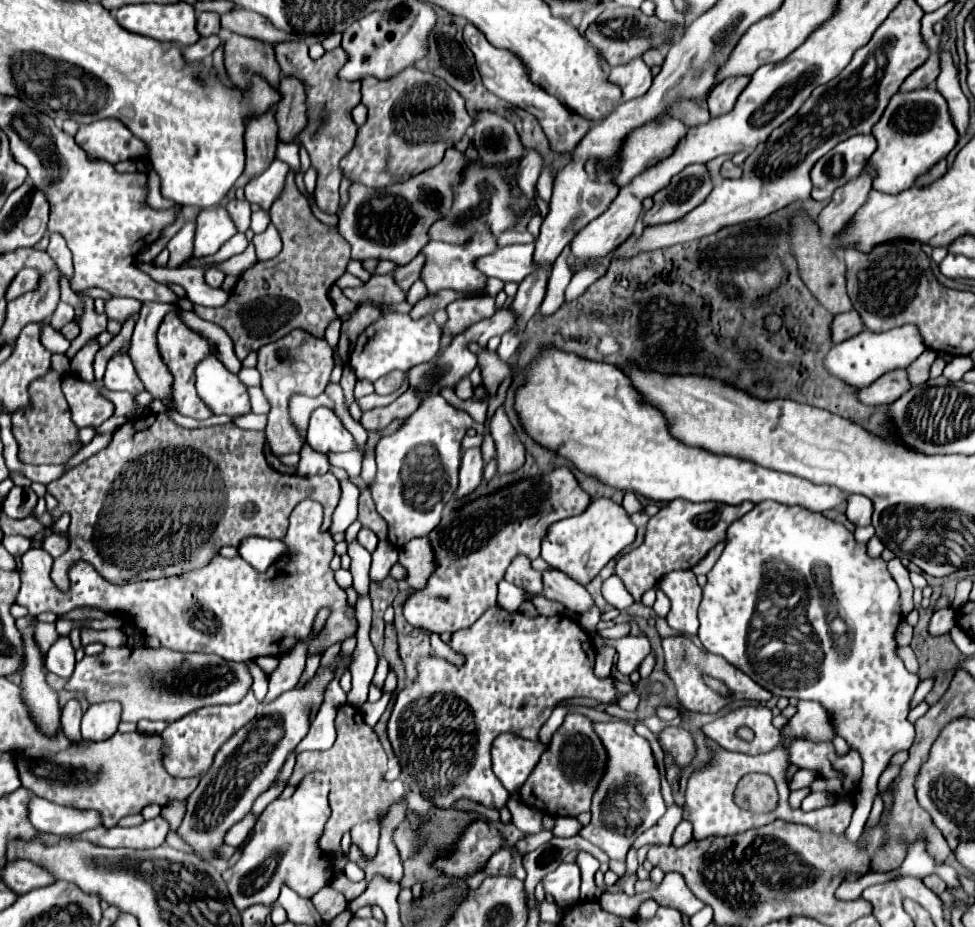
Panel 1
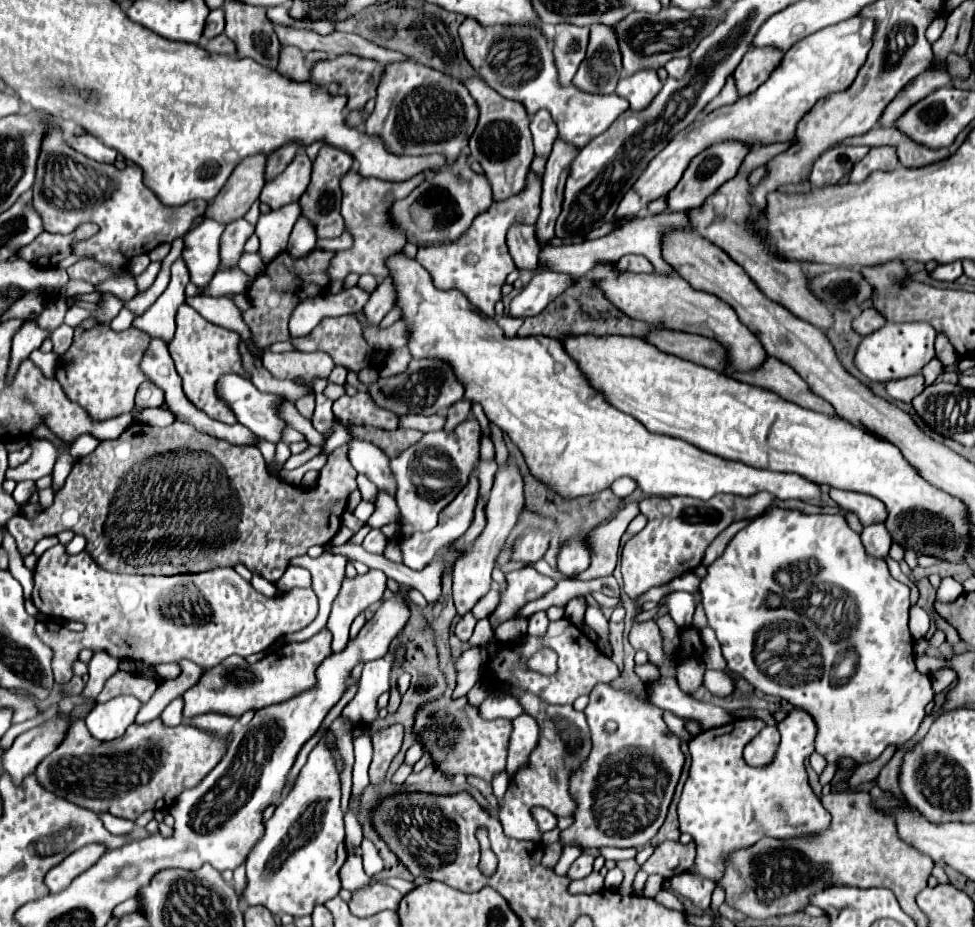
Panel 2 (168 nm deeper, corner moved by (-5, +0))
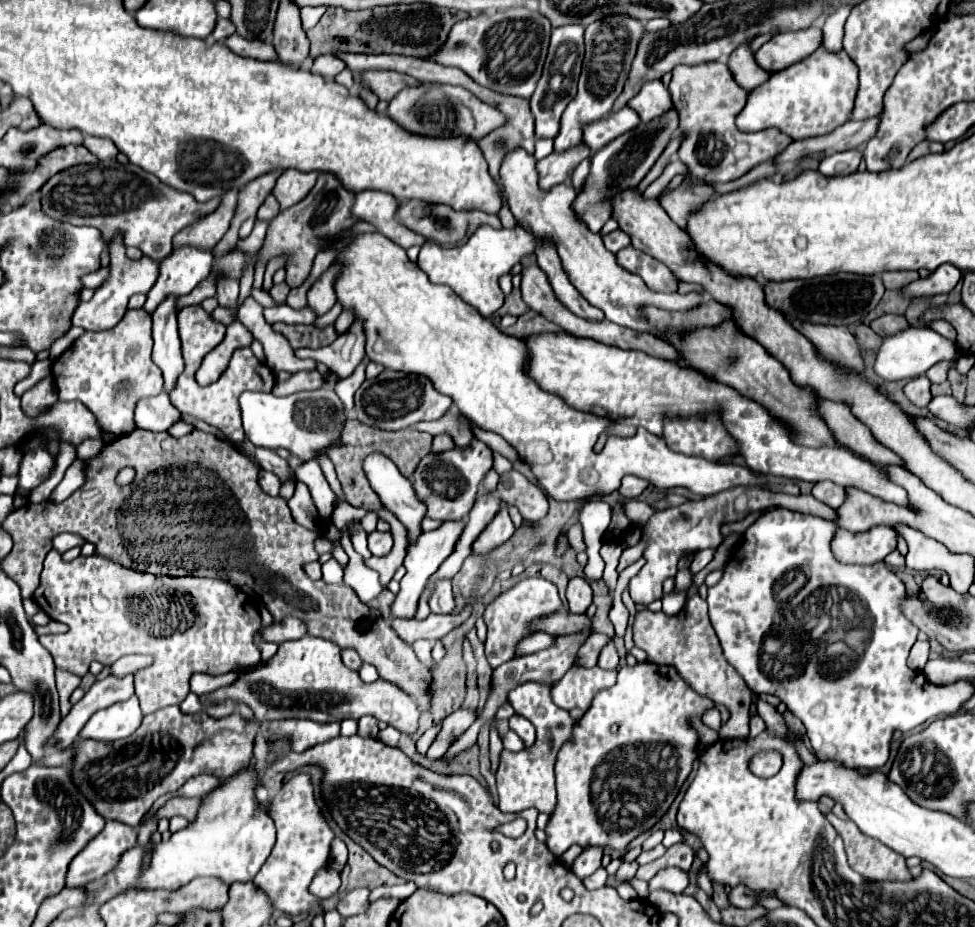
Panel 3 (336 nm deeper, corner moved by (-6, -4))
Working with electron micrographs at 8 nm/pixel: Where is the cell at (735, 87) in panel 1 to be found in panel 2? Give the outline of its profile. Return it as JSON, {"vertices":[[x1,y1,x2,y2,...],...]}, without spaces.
{"vertices":[[755,48,745,54,745,60,733,72,739,96,747,96,755,92,761,82,769,78,769,72,777,68,777,60,781,60,783,52,773,52,773,48]]}

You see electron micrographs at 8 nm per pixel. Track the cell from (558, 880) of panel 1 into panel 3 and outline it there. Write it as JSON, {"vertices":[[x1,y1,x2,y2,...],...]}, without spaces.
{"vertices":[[584,848,584,852,574,860,572,872,580,880,584,880,600,868,600,862,602,862,602,848]]}

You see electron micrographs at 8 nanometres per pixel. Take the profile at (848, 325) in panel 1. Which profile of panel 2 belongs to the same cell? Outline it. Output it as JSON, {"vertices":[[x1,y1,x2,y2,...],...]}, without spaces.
{"vertices":[[869,308,869,310,863,310,855,320,853,320,853,328,861,334,861,336,867,336,875,330,879,330,887,320,875,310,875,308]]}

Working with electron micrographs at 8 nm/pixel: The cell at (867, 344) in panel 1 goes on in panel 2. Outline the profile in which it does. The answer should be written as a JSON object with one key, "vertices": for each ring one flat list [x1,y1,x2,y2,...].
{"vertices":[[887,322,883,328,863,338,855,354,855,364,869,380,875,380,875,382,889,382,889,380,919,374,921,368,929,360,935,358,935,346,933,346,935,336,937,332,931,328,931,324,923,324,923,322,891,324]]}

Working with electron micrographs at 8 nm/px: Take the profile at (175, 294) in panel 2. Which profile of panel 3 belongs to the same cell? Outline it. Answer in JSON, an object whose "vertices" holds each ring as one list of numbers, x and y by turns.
{"vertices":[[166,296,160,306,152,314,154,322,154,352,152,360,164,374,164,390,170,392,174,388,174,380,180,376,184,368,184,360,180,354,180,336,176,322,178,296]]}

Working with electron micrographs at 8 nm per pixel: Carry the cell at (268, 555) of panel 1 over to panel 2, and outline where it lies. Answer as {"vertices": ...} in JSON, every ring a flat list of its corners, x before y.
{"vertices":[[253,576,251,579,251,584,257,591,268,597,273,597,278,592,277,587,274,583,272,584,268,580,265,580,265,578,261,578,261,576,259,576,259,578,257,578,257,576]]}

